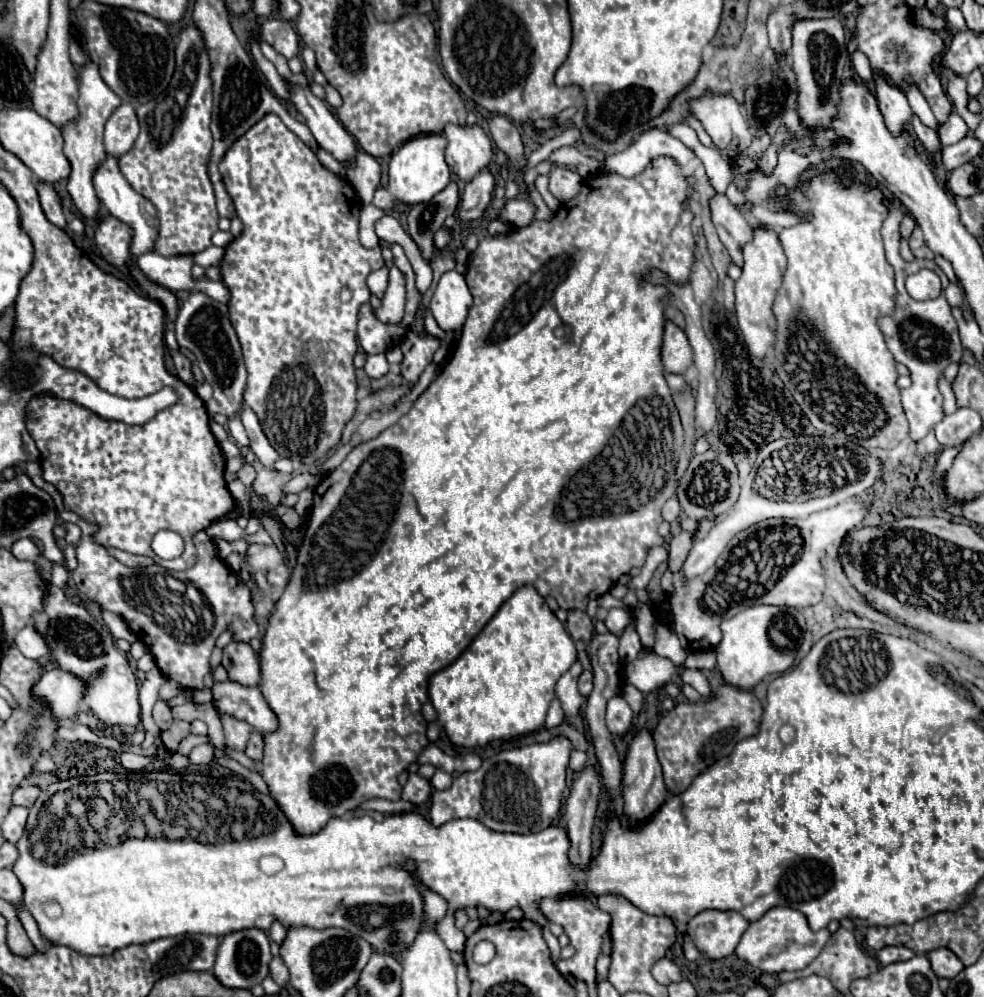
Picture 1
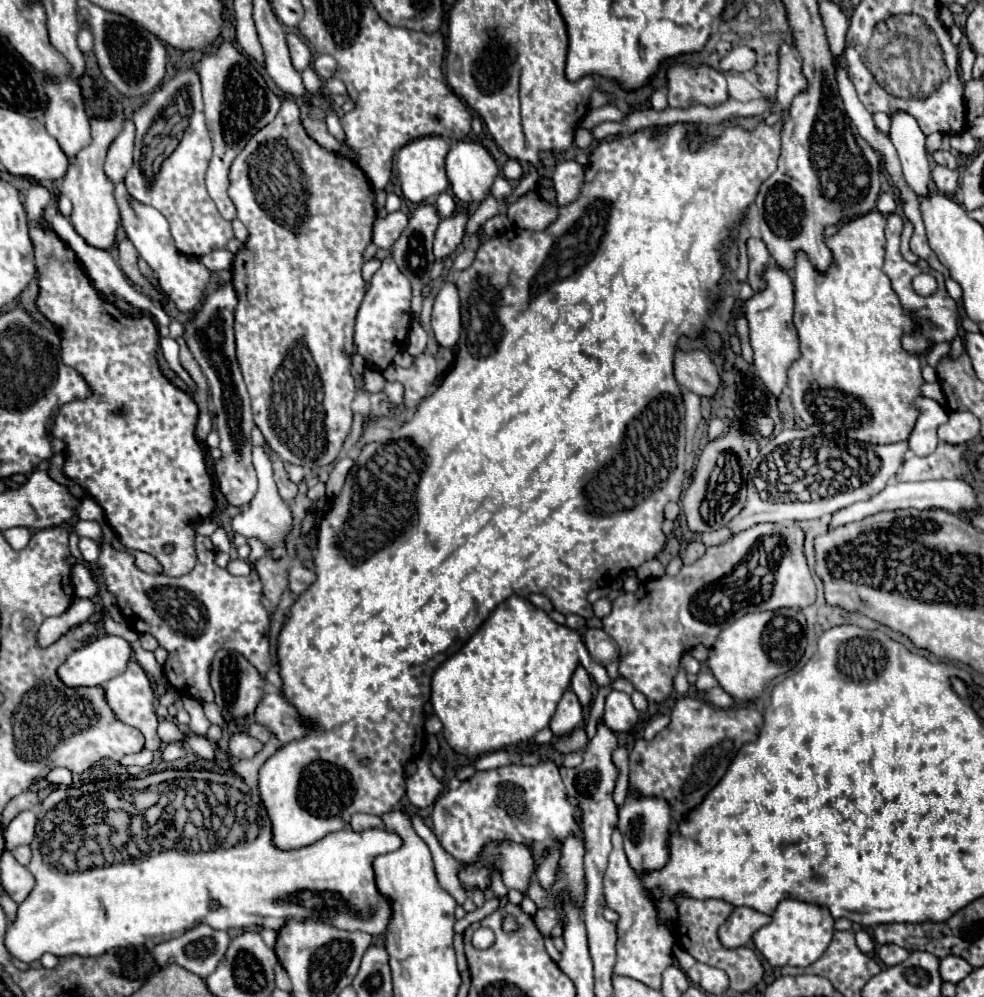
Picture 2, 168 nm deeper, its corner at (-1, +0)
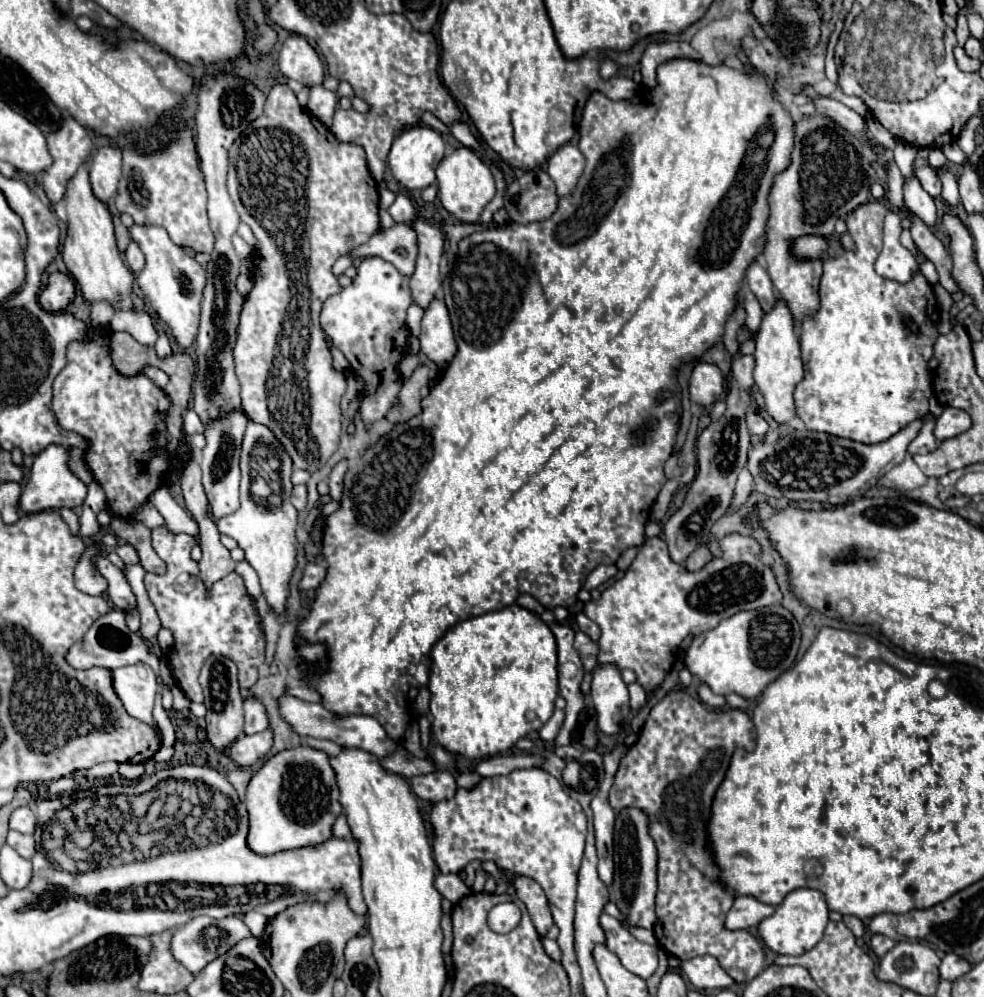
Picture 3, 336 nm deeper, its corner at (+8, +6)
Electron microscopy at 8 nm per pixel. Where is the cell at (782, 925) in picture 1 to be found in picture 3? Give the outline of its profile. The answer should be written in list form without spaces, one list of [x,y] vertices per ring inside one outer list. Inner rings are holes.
[[[799,888],[787,894],[787,898],[777,906],[775,914],[759,924],[759,936],[777,954],[801,956],[823,938],[827,922],[829,922],[829,908],[825,904],[823,894],[813,888]]]

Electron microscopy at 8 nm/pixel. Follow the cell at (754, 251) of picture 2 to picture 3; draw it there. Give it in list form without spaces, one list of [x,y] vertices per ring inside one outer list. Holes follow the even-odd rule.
[[[753,262],[753,264],[749,266],[745,278],[747,278],[747,284],[749,284],[751,292],[757,296],[763,312],[767,314],[767,312],[775,306],[775,302],[777,302],[775,290],[773,290],[773,282],[771,282],[767,270],[765,270],[759,262]]]

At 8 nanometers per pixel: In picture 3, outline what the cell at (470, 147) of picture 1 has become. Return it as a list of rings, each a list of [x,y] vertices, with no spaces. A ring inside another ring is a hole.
[[[457,148],[443,158],[437,168],[437,184],[443,208],[461,222],[477,222],[483,208],[495,196],[495,180],[491,170],[469,148]]]

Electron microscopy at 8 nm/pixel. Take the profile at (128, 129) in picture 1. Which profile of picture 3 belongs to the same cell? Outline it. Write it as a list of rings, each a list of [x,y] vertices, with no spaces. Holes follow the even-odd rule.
[[[113,146],[99,148],[89,166],[89,182],[97,200],[109,202],[117,194],[121,178],[121,152]]]

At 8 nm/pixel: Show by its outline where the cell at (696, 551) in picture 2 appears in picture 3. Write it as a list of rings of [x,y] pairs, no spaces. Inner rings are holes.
[[[699,546],[699,550],[695,550],[695,554],[691,554],[691,558],[687,558],[685,568],[689,572],[697,572],[701,568],[705,568],[705,564],[709,564],[713,560],[713,554],[709,552],[707,546]]]

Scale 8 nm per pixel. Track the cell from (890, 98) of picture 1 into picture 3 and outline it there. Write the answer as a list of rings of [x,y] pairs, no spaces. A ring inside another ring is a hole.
[[[917,178],[905,182],[903,196],[905,196],[905,206],[909,208],[909,212],[913,212],[917,218],[921,218],[929,228],[933,228],[939,222],[935,200],[919,186]]]

